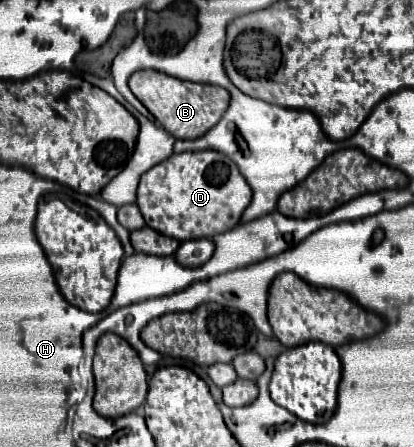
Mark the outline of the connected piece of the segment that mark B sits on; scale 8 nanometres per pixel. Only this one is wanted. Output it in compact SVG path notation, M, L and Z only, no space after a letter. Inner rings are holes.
M138 70L130 76L128 84L132 94L148 108L148 112L164 126L164 130L174 138L184 140L194 140L218 124L230 102L230 94L222 86L186 82L158 70Z

